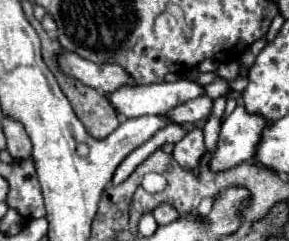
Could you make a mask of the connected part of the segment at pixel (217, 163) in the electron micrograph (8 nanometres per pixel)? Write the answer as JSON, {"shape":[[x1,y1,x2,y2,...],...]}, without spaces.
{"shape":[[238,104,222,122,220,138,208,168,212,172,222,172,248,162,252,158,252,148,256,148,256,136,260,136,260,128,264,128,264,124,268,124,268,120,262,116,248,116,248,112]]}

